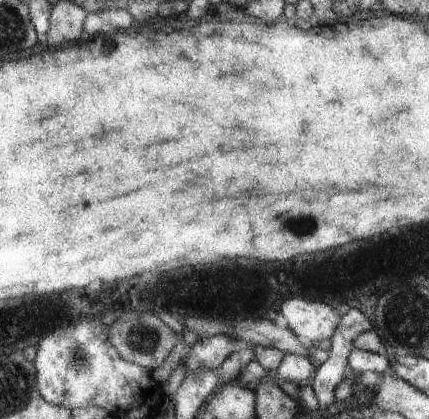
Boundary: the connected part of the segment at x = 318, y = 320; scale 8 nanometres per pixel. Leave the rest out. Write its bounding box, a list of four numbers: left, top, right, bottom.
[280,298,341,343]

